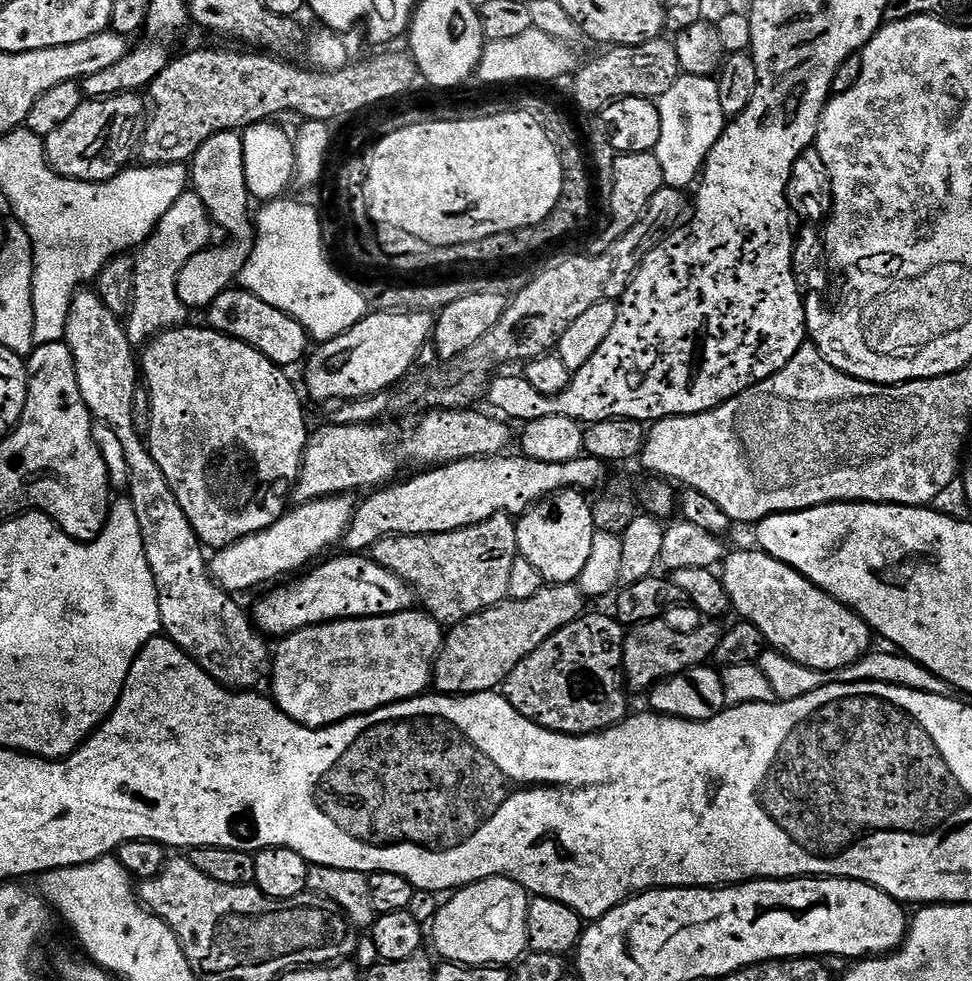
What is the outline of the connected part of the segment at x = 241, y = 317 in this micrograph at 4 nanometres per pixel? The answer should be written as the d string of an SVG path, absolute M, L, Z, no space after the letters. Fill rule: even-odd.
M233 286L218 298L214 298L214 302L206 309L206 315L207 323L217 332L223 332L225 336L232 336L235 340L241 340L243 344L256 348L278 366L296 364L300 359L301 363L309 351L310 337L299 322L239 286Z

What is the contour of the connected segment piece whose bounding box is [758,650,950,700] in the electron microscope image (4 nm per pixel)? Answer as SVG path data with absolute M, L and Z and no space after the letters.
M775 650L764 651L760 655L758 665L780 700L793 700L806 692L814 691L815 688L823 688L825 684L897 684L900 688L913 688L919 692L929 692L939 696L949 695L950 686L945 680L938 678L933 672L911 660L909 656L893 654L891 651L875 652L861 656L856 663L837 672L812 672Z

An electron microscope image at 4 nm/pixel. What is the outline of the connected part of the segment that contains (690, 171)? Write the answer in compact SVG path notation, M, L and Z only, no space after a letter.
M683 73L670 90L658 98L656 105L662 120L662 134L654 151L664 171L664 183L670 188L687 189L687 184L701 175L704 163L724 129L726 117L719 83L709 76Z

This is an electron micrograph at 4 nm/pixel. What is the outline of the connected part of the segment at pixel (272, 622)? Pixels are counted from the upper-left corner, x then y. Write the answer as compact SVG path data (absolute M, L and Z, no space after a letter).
M343 555L317 563L296 578L301 580L285 588L273 587L268 590L273 592L266 593L256 604L255 627L265 637L283 638L316 624L331 624L333 620L359 620L366 616L393 616L413 607L414 589L401 576L367 555Z

